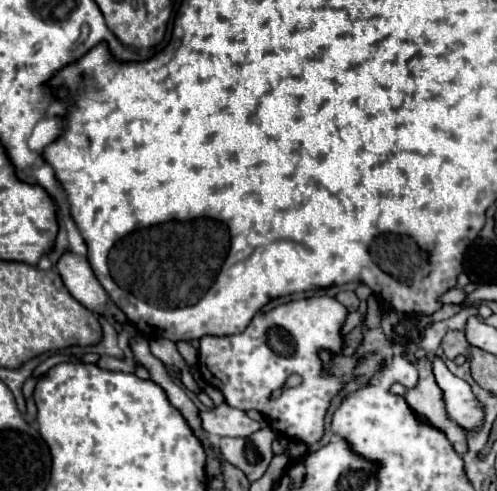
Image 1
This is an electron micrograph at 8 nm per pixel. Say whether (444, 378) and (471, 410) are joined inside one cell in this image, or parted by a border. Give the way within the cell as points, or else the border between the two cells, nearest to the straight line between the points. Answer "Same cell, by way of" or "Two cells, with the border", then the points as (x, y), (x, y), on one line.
Same cell, by way of (466, 409)

